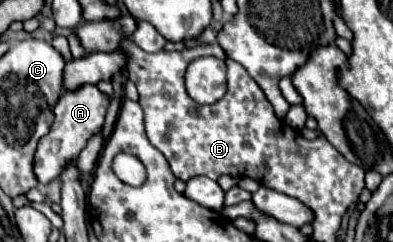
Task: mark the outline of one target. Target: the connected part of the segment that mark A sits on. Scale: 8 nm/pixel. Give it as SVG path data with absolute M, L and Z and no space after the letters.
M84 85L80 91L64 93L54 105L54 123L50 131L40 139L38 151L34 157L34 173L40 185L48 185L58 179L68 163L78 159L78 153L86 147L88 139L96 135L104 125L104 115L110 105L110 97L104 95L96 85Z

